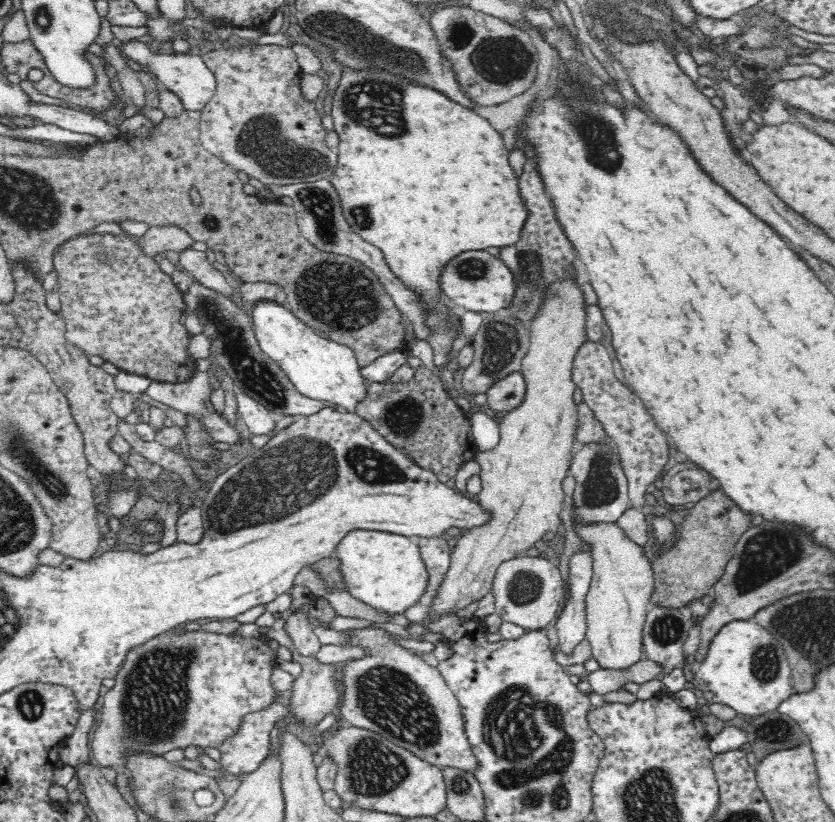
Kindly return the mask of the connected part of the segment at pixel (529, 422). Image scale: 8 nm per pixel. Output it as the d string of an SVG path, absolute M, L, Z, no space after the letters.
M556 278L543 290L541 305L531 318L530 344L528 352L521 360L521 375L525 382L525 393L520 404L509 410L500 420L500 440L498 444L486 452L477 452L475 460L481 466L478 474L482 483L482 490L473 499L484 513L488 514L488 522L480 526L465 529L458 539L451 542L450 564L444 573L442 582L437 586L436 592L429 604L428 618L425 622L410 621L404 626L408 634L406 640L422 642L426 634L432 632L432 626L440 622L443 617L456 614L458 610L482 600L493 587L493 580L502 562L521 557L526 550L533 548L536 542L544 538L548 532L555 533L560 526L560 512L564 506L564 490L562 482L566 480L574 454L574 440L578 430L578 405L574 400L576 383L572 372L576 354L580 346L588 341L586 332L587 304L584 294L576 280L572 278Z

